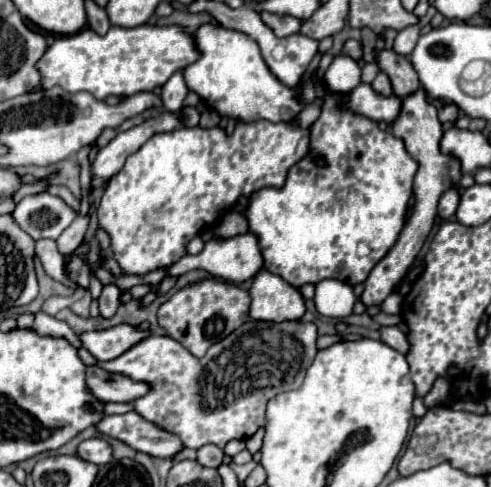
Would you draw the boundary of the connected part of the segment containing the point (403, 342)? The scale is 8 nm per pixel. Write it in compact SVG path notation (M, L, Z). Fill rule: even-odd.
M396 325L394 327L380 327L380 341L400 353L408 351L408 339L406 339L404 331L400 331L400 327L396 327Z

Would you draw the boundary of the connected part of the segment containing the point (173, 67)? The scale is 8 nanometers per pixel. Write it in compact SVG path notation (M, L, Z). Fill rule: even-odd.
M138 25L130 29L110 27L104 37L92 29L56 37L36 63L36 69L40 69L42 75L42 89L60 85L68 93L88 91L96 99L106 99L110 95L128 97L138 91L154 91L154 87L162 87L174 71L188 67L196 59L196 43L184 29Z

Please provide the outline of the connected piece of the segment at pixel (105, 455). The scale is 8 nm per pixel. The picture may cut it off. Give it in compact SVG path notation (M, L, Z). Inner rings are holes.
M88 439L82 441L76 449L76 453L94 465L106 465L112 459L112 447L104 439Z

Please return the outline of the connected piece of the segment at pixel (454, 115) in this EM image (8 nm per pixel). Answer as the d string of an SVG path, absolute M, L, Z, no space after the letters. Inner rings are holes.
M448 103L448 105L444 105L440 111L438 111L438 117L440 117L440 121L442 123L446 123L446 121L456 121L458 119L458 107L456 105L452 105L452 103Z

